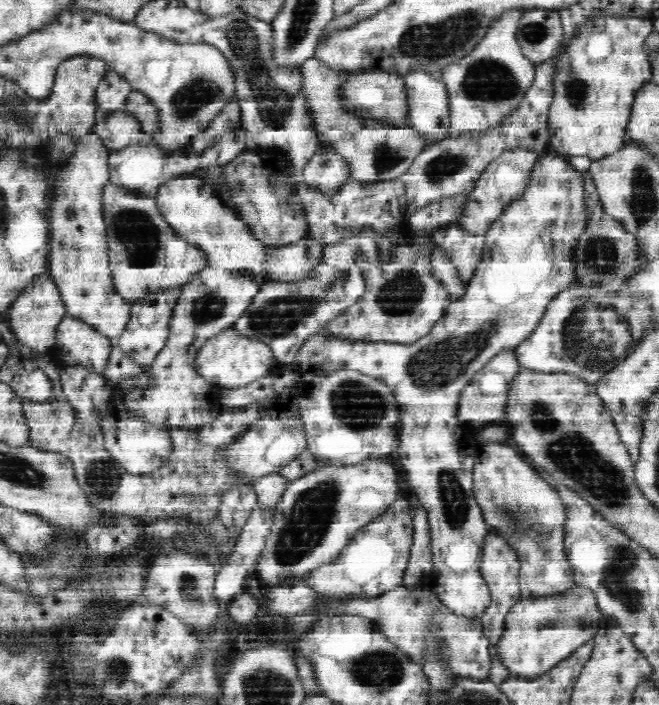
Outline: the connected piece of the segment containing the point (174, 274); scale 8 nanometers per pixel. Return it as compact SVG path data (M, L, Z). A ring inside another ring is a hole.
M108 183L103 188L103 207L109 244L111 280L117 292L128 300L144 298L150 292L162 289L176 290L187 284L207 264L205 254L180 237L159 211L157 200L146 193L129 191Z

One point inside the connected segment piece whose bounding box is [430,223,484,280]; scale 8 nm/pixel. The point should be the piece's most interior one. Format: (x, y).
(457, 243)

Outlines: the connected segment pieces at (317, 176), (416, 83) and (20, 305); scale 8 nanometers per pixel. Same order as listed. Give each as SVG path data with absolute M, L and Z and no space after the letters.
M334 145L322 147L304 165L302 184L324 195L338 195L348 182L351 182L350 163Z
M412 68L405 74L409 126L418 128L430 143L439 142L448 128L451 93L442 74Z
M47 272L39 275L33 284L20 292L20 295L12 301L5 312L8 322L10 322L10 328L14 332L13 336L19 346L26 351L44 354L54 346L57 325L61 318L67 314L67 309L56 282Z

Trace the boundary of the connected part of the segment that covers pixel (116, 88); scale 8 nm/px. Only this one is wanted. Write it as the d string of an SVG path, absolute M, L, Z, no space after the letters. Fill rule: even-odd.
M114 70L108 72L96 87L96 92L94 92L93 106L96 107L95 114L102 118L122 110L124 100L126 100L126 96L128 96L131 89L128 82L120 78L120 75Z

